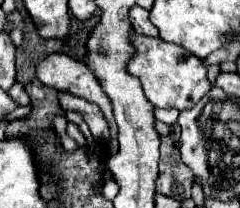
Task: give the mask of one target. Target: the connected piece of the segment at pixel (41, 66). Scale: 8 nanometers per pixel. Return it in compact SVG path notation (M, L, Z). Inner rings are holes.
M57 52L51 54L49 58L45 58L43 62L37 64L37 78L51 88L57 88L61 92L69 92L73 96L85 98L93 104L97 104L103 114L107 114L107 120L111 122L111 138L117 136L117 126L113 122L113 106L109 96L101 90L97 78L93 76L93 72L87 68L87 64L83 64L81 60Z

